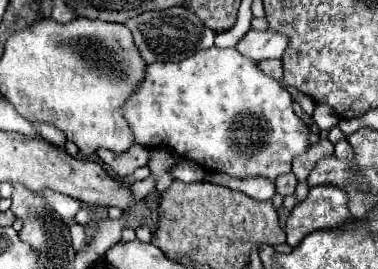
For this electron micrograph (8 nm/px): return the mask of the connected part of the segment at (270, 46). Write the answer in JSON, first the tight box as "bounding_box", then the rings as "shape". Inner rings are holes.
{"bounding_box":[236,30,288,62],"shape":[[[248,30],[246,36],[236,44],[236,48],[260,62],[260,60],[268,60],[268,58],[282,58],[282,54],[288,48],[288,36],[280,34],[280,32],[272,32],[272,30]]]}

